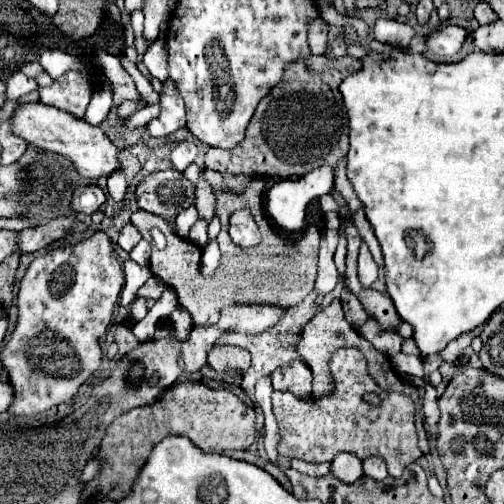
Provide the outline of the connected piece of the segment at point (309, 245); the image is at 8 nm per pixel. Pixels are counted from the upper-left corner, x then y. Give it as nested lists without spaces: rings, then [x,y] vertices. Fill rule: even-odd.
[[[212,170],[204,172],[204,178],[208,178],[208,184],[216,190],[216,214],[222,220],[222,230],[218,234],[218,244],[220,244],[220,266],[212,276],[204,276],[200,272],[200,260],[202,260],[202,250],[192,244],[186,238],[176,236],[164,218],[158,214],[148,214],[146,210],[136,210],[132,214],[132,222],[142,234],[144,240],[150,240],[150,228],[160,228],[164,236],[168,236],[168,248],[164,252],[152,248],[150,256],[150,270],[154,272],[156,278],[160,278],[164,284],[174,288],[178,296],[178,304],[192,316],[194,326],[208,326],[214,324],[220,316],[220,310],[230,304],[264,304],[264,306],[279,306],[288,309],[300,303],[310,292],[316,280],[316,266],[318,266],[318,253],[320,244],[320,233],[314,226],[306,226],[299,238],[289,239],[275,230],[268,224],[266,212],[264,212],[264,192],[266,184],[260,178],[248,180],[248,186],[244,192],[236,194],[230,190],[224,190],[224,178],[221,174],[216,174]],[[236,210],[250,210],[252,216],[256,218],[256,224],[260,226],[262,234],[262,244],[256,248],[240,248],[232,242],[228,234],[230,226],[230,214]]]

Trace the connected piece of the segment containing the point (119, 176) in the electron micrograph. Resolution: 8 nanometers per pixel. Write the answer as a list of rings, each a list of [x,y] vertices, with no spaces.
[[[116,168],[114,172],[108,174],[106,190],[116,202],[120,202],[124,198],[124,192],[126,192],[126,170],[124,168]]]

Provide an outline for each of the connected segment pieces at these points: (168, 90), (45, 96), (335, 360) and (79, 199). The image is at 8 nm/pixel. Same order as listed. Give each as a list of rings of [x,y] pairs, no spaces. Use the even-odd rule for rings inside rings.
[[[172,78],[162,82],[160,92],[160,114],[148,122],[146,130],[154,138],[162,138],[166,134],[174,134],[178,128],[186,124],[186,112],[184,112],[184,100],[180,92],[176,90],[176,84]]]
[[[66,72],[50,88],[38,88],[40,102],[60,110],[70,110],[76,118],[82,118],[96,84],[98,72],[92,78],[82,78],[80,72]]]
[[[340,348],[332,352],[330,374],[334,380],[334,392],[328,396],[300,400],[290,392],[272,392],[274,416],[280,428],[278,452],[306,462],[330,462],[334,454],[342,450],[356,454],[360,460],[378,454],[386,460],[390,476],[400,478],[402,470],[422,456],[416,444],[414,402],[410,396],[380,390],[366,370],[366,358],[356,348]],[[366,392],[378,394],[380,406],[368,404],[364,400]]]
[[[80,186],[73,192],[71,207],[74,214],[92,214],[104,204],[106,194],[100,186]]]

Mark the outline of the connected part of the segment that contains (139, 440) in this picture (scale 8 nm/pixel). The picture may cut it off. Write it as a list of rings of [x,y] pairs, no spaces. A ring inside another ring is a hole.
[[[176,382],[162,396],[170,406],[176,406],[176,412],[164,408],[160,402],[144,408],[134,408],[122,416],[118,416],[106,430],[106,436],[100,444],[100,456],[104,458],[104,466],[100,474],[86,484],[84,496],[106,494],[114,500],[120,500],[130,494],[132,482],[138,476],[138,470],[148,460],[148,454],[154,444],[172,434],[184,434],[192,438],[206,452],[224,452],[232,448],[248,448],[256,438],[254,428],[254,410],[244,404],[238,396],[228,390],[208,388],[200,382]]]

